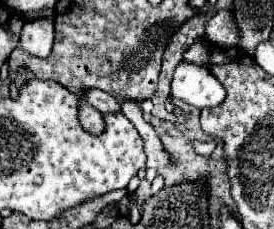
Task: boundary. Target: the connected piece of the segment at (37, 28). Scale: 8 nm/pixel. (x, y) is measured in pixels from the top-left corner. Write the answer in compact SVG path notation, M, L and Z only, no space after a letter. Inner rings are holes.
M32 20L26 22L18 40L18 48L30 56L44 58L50 54L54 42L54 22L52 20Z

